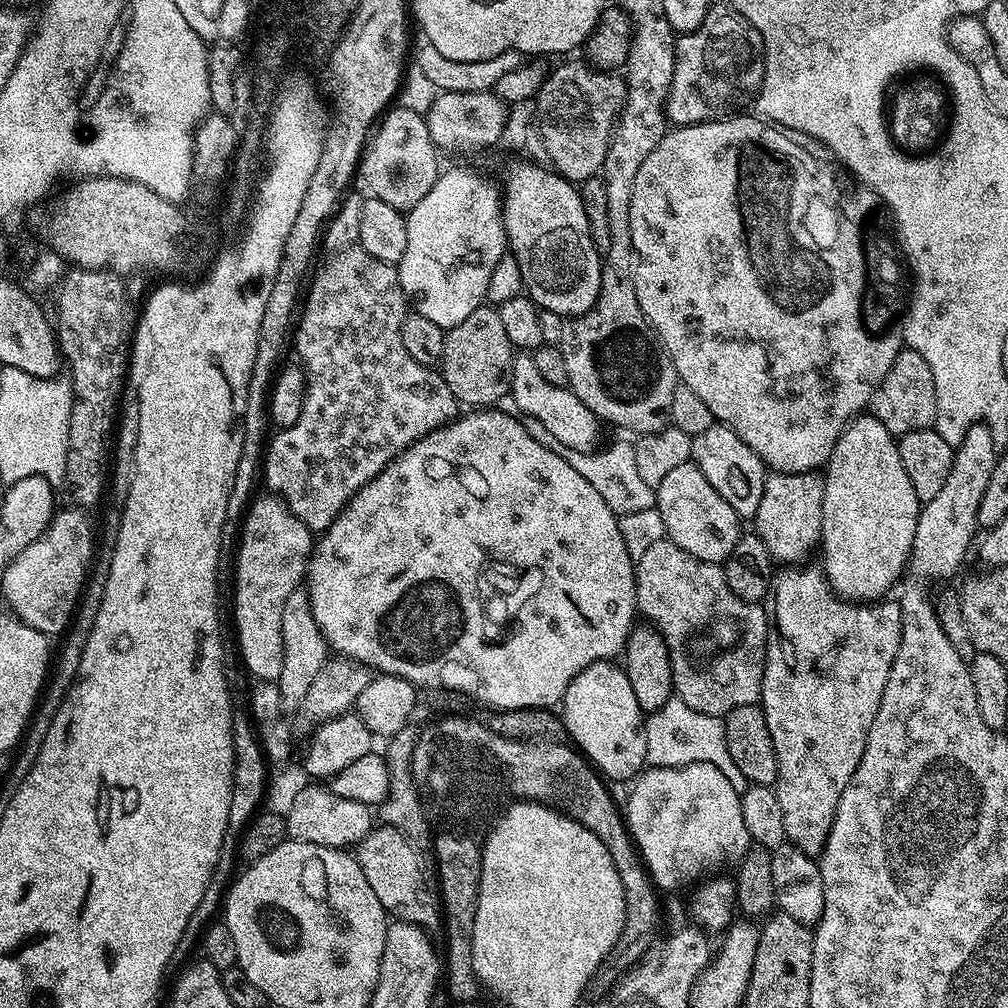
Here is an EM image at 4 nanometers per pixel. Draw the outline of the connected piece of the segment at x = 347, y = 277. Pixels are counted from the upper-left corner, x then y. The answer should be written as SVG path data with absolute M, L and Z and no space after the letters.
M359 246L335 253L330 260L324 272L311 277L294 328L296 352L300 355L299 363L306 381L304 405L300 408L298 422L279 429L273 440L271 437L262 460L262 480L268 483L267 491L279 496L314 534L325 532L356 497L356 492L365 488L415 440L455 420L458 415L458 402L452 397L443 375L416 362L402 344L402 326L410 305L400 289L400 278L394 274L393 265L371 257Z

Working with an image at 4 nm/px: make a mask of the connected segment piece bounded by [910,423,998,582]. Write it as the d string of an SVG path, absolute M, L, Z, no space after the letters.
M982 423L975 424L970 426L970 430L966 430L966 436L962 438L960 444L955 445L954 451L952 453L952 465L950 466L950 478L946 478L946 482L942 486L942 490L934 498L923 501L922 507L920 509L920 516L916 520L916 529L914 530L914 542L912 543L912 554L910 557L910 576L916 580L944 580L940 582L948 582L952 575L960 568L960 563L968 556L968 547L973 547L974 541L978 536L978 525L976 521L976 515L978 514L979 506L982 502L982 496L986 492L986 484L990 480L990 476L994 471L994 466L996 464L996 459L998 457L998 445L996 439L992 436L992 431L989 430L986 425Z

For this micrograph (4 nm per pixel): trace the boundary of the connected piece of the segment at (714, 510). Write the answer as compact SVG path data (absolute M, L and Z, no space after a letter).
M689 462L670 470L666 478L655 489L655 508L662 516L665 523L667 539L673 540L686 554L711 564L720 564L731 556L734 546L739 542L742 529L741 517L736 511L706 482L706 474L695 462Z

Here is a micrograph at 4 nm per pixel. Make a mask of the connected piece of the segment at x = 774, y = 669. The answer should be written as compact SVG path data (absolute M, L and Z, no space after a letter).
M784 566L772 577L770 620L774 630L768 634L768 656L764 660L758 704L764 709L766 726L774 742L774 791L778 806L782 806L787 843L816 858L832 829L842 790L846 790L862 758L874 714L882 706L888 672L902 642L902 614L899 603L892 598L860 603L843 600L832 591L819 567L804 567L808 566Z

